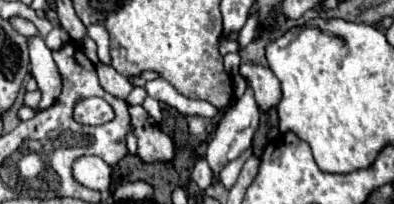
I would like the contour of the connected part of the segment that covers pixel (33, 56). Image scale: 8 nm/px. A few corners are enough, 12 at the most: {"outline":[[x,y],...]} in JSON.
{"outline":[[30,36],[32,74],[42,90],[38,110],[60,92],[60,72],[42,36]]}

